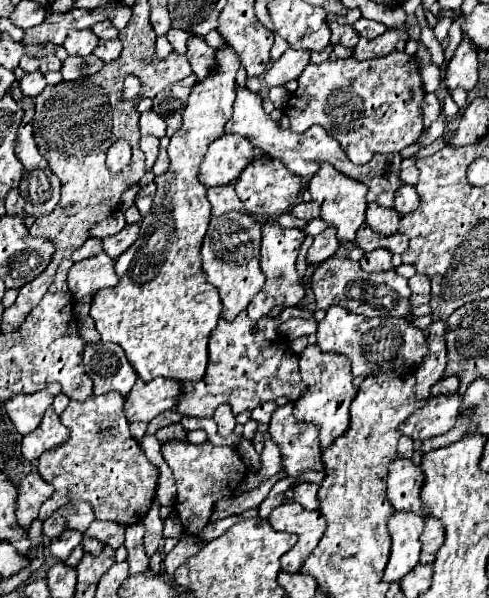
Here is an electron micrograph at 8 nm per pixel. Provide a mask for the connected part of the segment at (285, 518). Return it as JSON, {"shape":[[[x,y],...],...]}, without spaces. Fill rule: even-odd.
{"shape":[[[282,504],[280,508],[272,510],[268,522],[274,530],[292,532],[298,536],[298,542],[292,546],[292,550],[288,550],[280,558],[284,572],[298,572],[302,562],[316,548],[318,540],[324,534],[326,528],[324,516],[318,510],[308,512],[300,504]]]}

